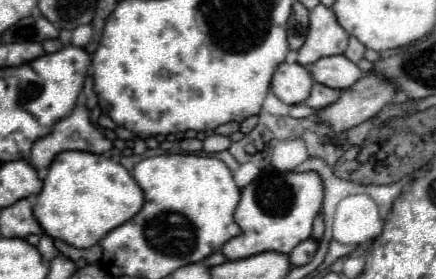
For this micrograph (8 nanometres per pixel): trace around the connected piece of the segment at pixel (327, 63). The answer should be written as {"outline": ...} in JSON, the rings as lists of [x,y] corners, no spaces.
{"outline":[[[346,56],[322,58],[314,64],[310,64],[308,70],[316,82],[320,82],[328,88],[338,88],[338,90],[350,88],[354,82],[358,82],[362,78],[360,68],[354,62],[350,62]]]}

